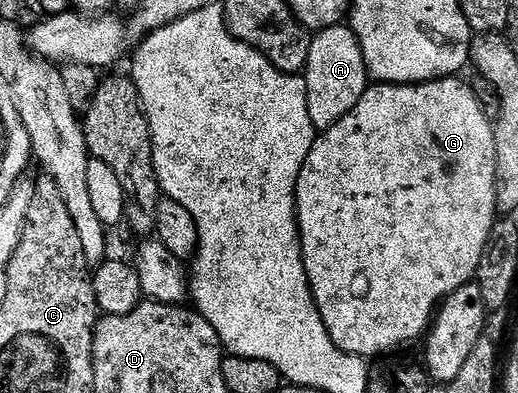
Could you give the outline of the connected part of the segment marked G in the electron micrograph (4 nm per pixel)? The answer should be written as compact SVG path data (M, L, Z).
M451 77L433 79L430 83L375 82L367 86L364 97L356 101L354 108L344 117L340 117L336 125L315 138L312 153L308 153L308 161L304 161L300 169L296 185L296 205L304 269L308 273L320 317L324 317L328 337L332 337L334 344L344 353L371 357L370 355L382 355L401 343L412 342L418 334L421 336L431 326L432 316L442 300L471 282L478 274L480 257L499 214L496 205L496 141L492 120L484 113L469 82L461 83L460 80L461 78Z

